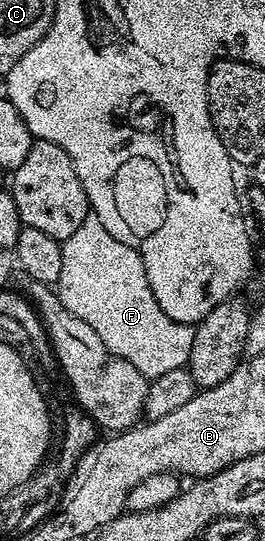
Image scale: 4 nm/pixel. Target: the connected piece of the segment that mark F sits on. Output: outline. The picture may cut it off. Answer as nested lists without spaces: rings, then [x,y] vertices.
[[[88,213],[85,221],[81,221],[81,226],[78,227],[77,233],[73,233],[73,237],[62,240],[62,244],[61,277],[57,284],[59,299],[65,305],[65,309],[69,309],[69,313],[77,313],[77,317],[81,317],[81,321],[85,321],[85,325],[91,326],[93,333],[97,333],[97,337],[101,337],[105,349],[109,349],[111,354],[129,361],[129,365],[133,365],[133,369],[137,369],[142,375],[147,376],[148,380],[155,379],[161,373],[170,373],[172,369],[186,367],[189,361],[189,353],[193,349],[195,327],[190,323],[173,321],[165,313],[165,309],[161,309],[161,305],[157,305],[157,297],[153,297],[153,289],[149,289],[149,277],[145,277],[143,258],[132,247],[125,245],[125,241],[117,241],[117,237],[113,237],[113,233],[109,233],[109,229],[105,229],[105,225],[101,225],[101,221],[93,213]]]

